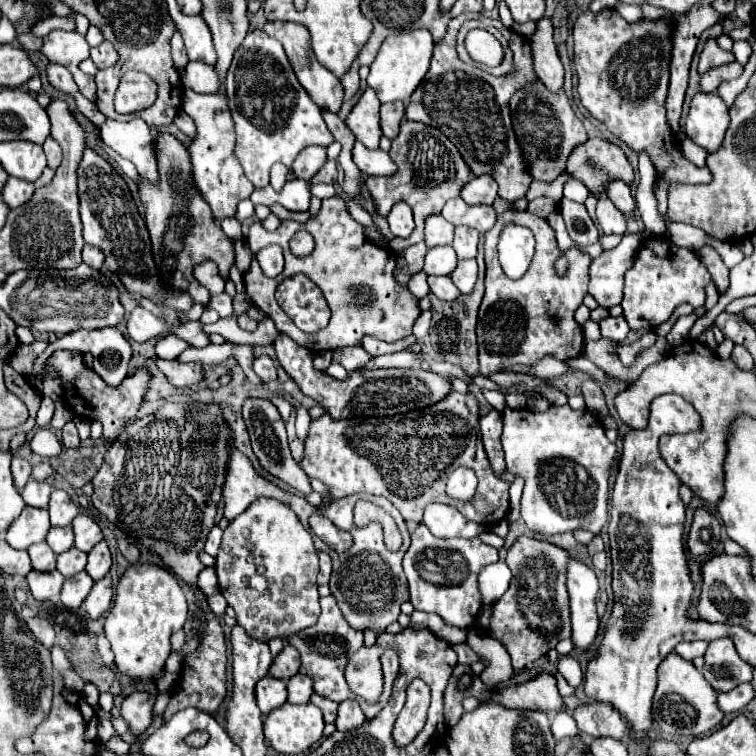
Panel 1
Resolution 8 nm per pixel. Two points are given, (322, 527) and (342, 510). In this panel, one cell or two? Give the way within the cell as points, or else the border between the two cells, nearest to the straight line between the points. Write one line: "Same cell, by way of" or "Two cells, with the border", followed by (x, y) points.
Two cells, with the border (353, 538), (350, 532), (340, 530), (328, 516), (325, 516), (323, 509), (333, 501), (340, 500), (340, 498), (364, 493)

